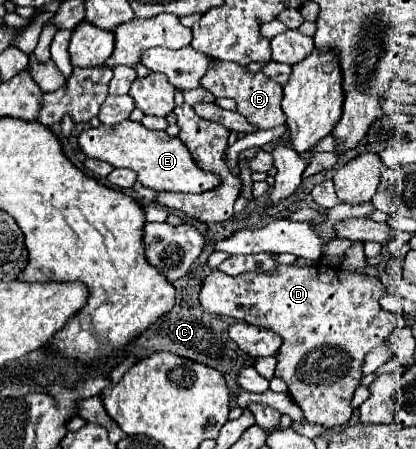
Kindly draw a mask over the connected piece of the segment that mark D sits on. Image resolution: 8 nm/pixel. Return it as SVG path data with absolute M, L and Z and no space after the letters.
M279 264L275 272L243 272L239 276L229 276L213 270L201 290L201 306L211 314L223 314L237 318L247 324L263 326L281 336L283 344L277 358L275 374L285 380L289 396L303 410L303 418L311 424L323 428L335 428L349 422L353 416L353 392L363 378L363 358L375 346L379 346L391 330L397 326L397 316L381 310L379 298L385 294L385 286L377 276L363 276L357 272L347 272L341 268L317 264L317 266L285 266Z

